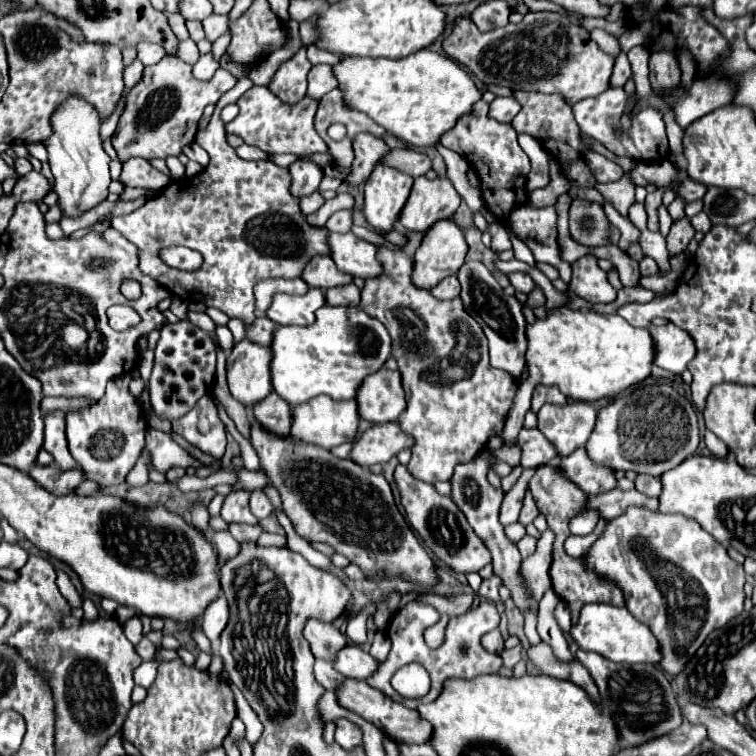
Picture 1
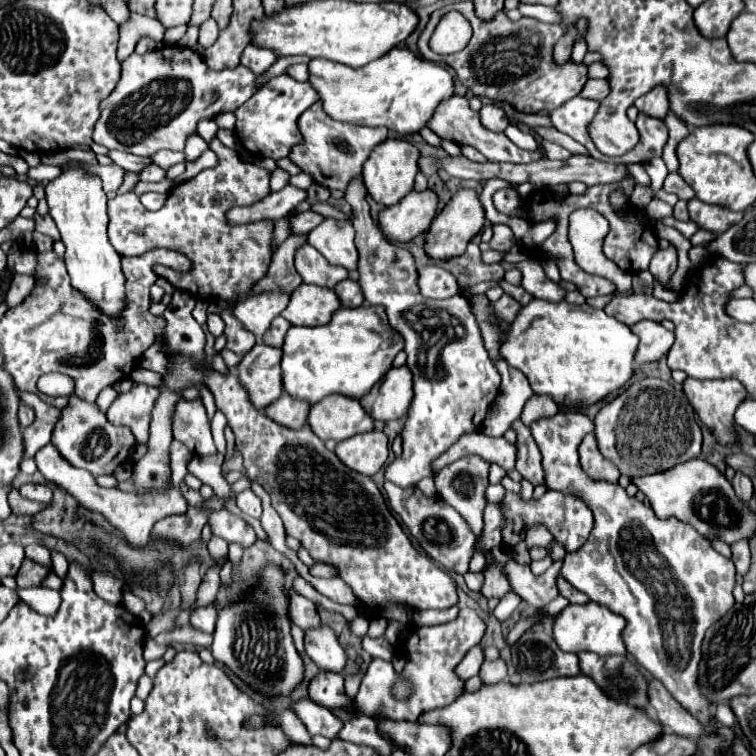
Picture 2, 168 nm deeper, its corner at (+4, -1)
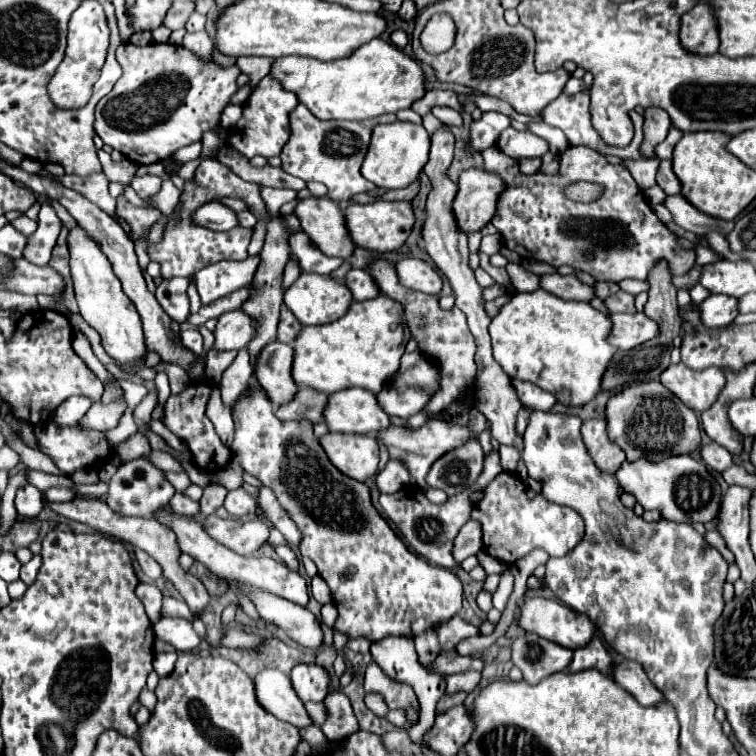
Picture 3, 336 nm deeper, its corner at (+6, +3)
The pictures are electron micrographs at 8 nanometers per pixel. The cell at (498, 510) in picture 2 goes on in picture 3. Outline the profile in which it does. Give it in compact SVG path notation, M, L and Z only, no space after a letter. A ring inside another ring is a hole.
M469 520L457 534L457 538L453 540L453 558L457 562L457 566L461 566L461 562L467 556L473 556L481 550L481 528L477 526L477 522Z

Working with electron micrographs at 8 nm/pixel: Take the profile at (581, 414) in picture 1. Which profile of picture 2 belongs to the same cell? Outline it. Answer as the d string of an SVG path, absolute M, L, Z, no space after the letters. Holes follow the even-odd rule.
M557 412L549 418L539 418L531 426L531 434L543 454L545 480L551 490L561 490L567 494L581 496L589 502L595 526L591 530L589 540L577 550L569 552L563 558L561 574L581 592L587 592L593 602L607 606L609 610L621 614L627 620L625 628L625 646L627 652L635 656L635 660L649 670L657 680L665 684L665 688L673 694L673 698L683 704L691 714L699 716L705 724L713 718L709 702L695 690L695 670L701 658L701 640L711 624L715 624L723 614L735 604L733 588L735 588L735 564L713 550L711 542L703 538L693 526L677 518L657 518L655 512L629 496L619 484L597 480L593 482L579 466L577 448L587 432L593 432L593 422L589 416L581 412Z

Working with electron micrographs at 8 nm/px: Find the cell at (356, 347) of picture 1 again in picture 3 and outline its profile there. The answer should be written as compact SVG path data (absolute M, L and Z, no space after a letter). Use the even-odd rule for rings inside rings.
M385 294L377 298L353 302L345 318L329 326L305 326L293 342L293 378L299 386L313 386L325 394L345 388L367 388L379 394L383 386L397 374L399 360L405 352L411 332L405 332L403 306Z

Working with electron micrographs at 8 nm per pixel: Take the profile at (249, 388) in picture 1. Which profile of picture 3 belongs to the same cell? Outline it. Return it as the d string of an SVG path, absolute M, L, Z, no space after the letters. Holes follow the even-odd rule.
M273 342L261 350L255 366L257 380L261 380L263 390L267 392L273 406L283 406L291 402L297 394L297 384L291 376L293 366L293 346Z

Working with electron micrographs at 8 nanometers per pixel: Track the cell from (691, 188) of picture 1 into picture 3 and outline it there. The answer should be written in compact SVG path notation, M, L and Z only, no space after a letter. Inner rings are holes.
M661 160L659 170L657 170L657 184L663 188L665 194L679 194L681 184L677 182L677 176L673 174L671 160Z

